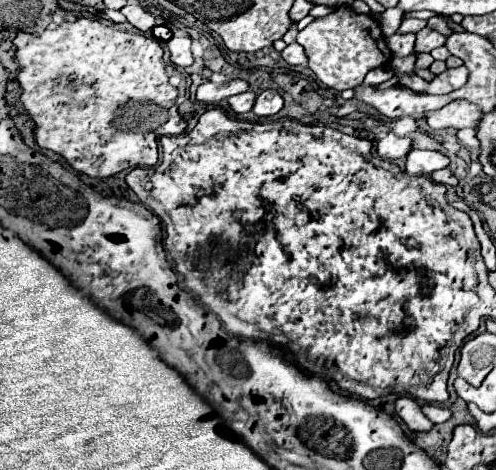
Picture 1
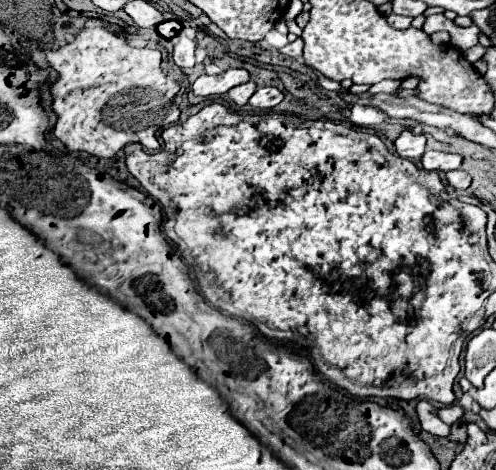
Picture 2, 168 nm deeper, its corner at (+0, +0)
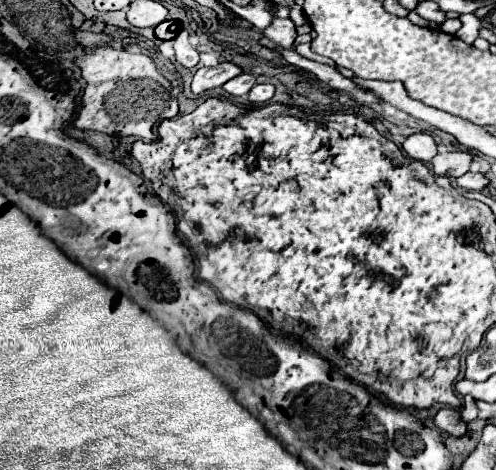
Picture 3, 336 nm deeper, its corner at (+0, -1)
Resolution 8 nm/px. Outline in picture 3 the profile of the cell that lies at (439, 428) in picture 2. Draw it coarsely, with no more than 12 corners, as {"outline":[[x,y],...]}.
{"outline":[[440,409],[434,425],[448,435],[466,433],[466,423],[458,409]]}

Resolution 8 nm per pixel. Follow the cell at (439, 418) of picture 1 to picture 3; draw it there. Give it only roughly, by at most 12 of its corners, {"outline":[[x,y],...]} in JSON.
{"outline":[[470,395],[464,397],[460,417],[468,421],[478,415],[476,403]]}

